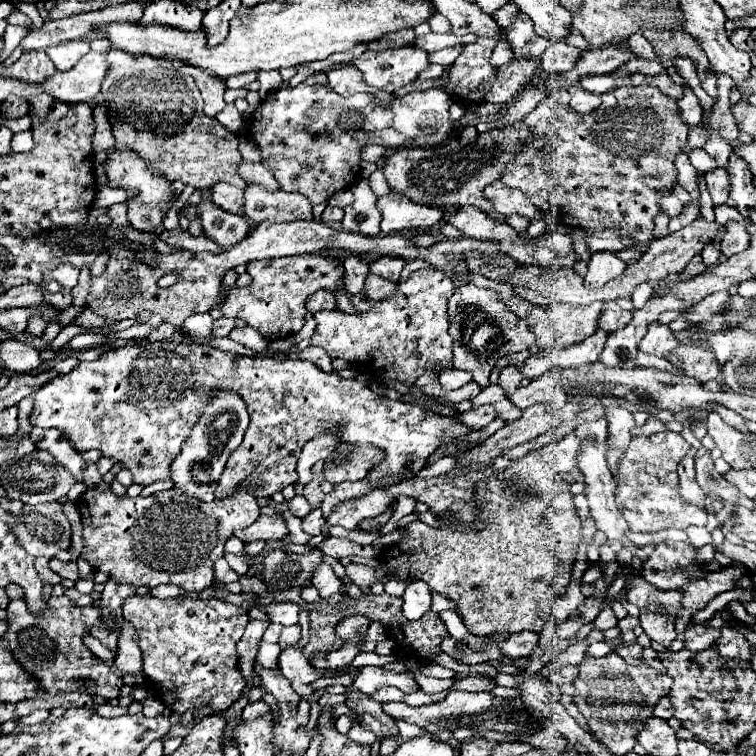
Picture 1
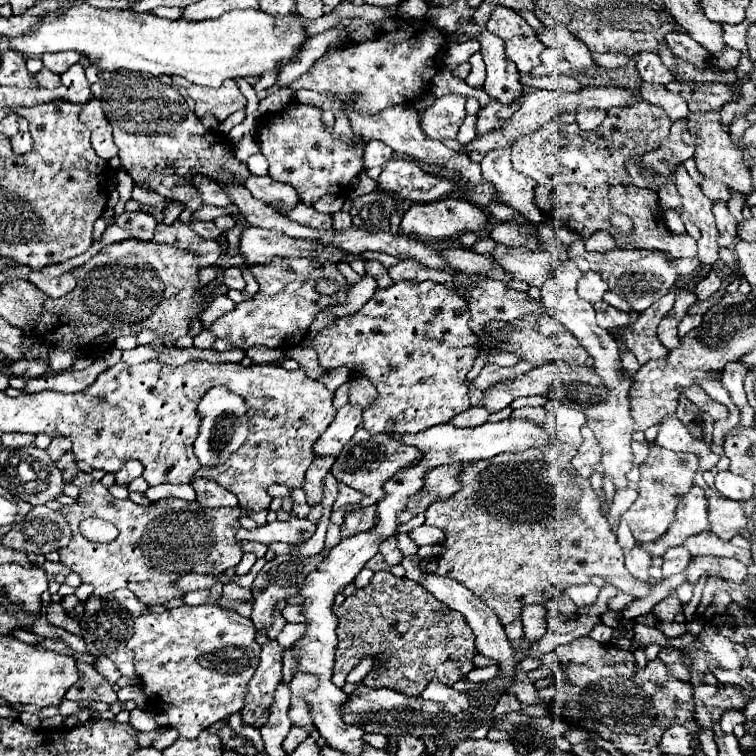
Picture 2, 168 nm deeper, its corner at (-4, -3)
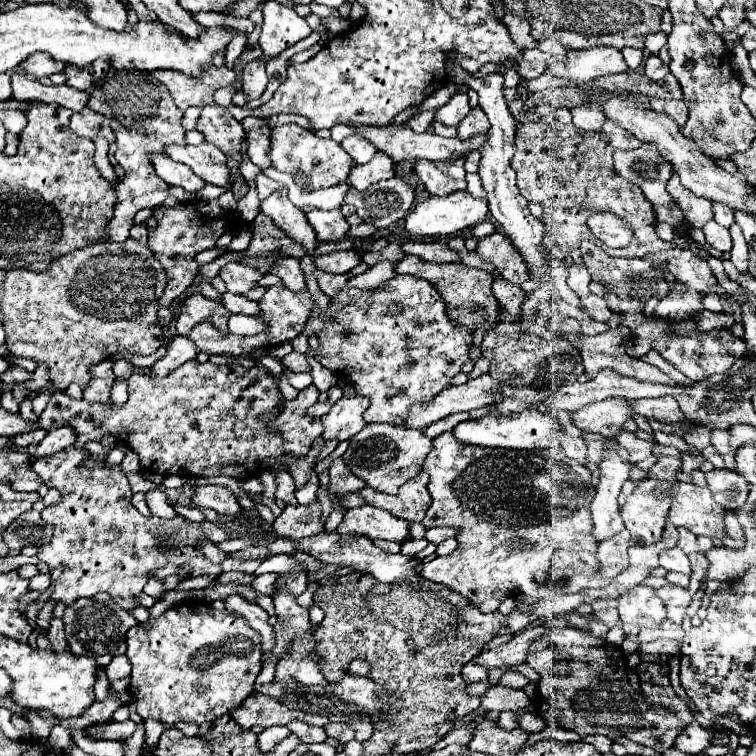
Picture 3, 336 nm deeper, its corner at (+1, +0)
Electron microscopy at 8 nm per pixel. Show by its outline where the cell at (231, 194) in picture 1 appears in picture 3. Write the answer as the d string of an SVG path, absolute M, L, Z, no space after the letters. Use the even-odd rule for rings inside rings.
M152 153L152 165L156 169L156 175L162 181L166 181L170 185L178 185L178 187L186 189L188 193L198 193L206 185L200 177L196 177L192 173L192 169L188 165L176 163L170 157L166 157L166 155Z

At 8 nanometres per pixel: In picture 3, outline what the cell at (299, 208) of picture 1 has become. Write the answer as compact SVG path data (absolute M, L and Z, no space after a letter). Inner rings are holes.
M322 209L310 211L306 215L306 219L314 227L318 241L340 241L348 233L348 221L340 213L340 209L332 209L332 211L322 211Z

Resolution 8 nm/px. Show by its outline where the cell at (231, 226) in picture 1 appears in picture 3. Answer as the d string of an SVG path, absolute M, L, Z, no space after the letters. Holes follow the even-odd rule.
M350 249L350 251L334 251L328 255L318 255L314 257L314 263L318 269L324 269L326 273L348 273L362 261L360 253Z

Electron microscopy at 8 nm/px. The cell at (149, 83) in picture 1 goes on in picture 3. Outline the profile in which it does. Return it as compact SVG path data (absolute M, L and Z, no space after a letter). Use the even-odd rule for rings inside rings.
M110 69L106 77L98 79L92 91L90 107L112 119L112 129L116 135L118 151L114 153L118 165L124 169L124 181L115 187L118 201L126 196L144 195L160 189L168 189L156 173L148 159L148 153L162 149L164 145L184 145L184 127L182 127L182 111L174 105L168 89L162 83L148 83L140 77L142 83L136 83L136 71Z

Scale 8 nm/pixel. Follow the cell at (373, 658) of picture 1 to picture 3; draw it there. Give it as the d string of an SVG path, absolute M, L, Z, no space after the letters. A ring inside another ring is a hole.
M292 721L292 723L288 723L288 729L290 729L292 733L296 733L302 743L322 743L322 741L326 741L326 737L328 737L322 727L306 725L306 723L302 723L302 721Z

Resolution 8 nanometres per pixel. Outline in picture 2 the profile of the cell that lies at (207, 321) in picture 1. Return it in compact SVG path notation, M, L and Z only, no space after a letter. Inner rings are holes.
M217 296L217 298L207 306L207 310L201 314L201 324L203 324L203 328L209 328L209 324L213 324L213 320L217 320L217 318L221 318L223 314L231 312L233 306L235 306L235 302L229 300L227 296Z

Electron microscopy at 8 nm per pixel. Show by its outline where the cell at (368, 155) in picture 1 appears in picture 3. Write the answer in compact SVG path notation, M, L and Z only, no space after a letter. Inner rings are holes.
M348 135L342 139L340 145L356 163L368 163L376 153L376 147L360 135Z

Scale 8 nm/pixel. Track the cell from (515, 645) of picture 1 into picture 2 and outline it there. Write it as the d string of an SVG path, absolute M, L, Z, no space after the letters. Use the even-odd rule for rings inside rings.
M539 604L523 606L521 616L525 616L525 642L533 644L545 636L545 608Z

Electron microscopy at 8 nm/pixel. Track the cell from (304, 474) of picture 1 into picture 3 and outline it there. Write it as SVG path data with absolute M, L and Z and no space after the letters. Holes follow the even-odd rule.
M342 397L332 409L322 415L322 425L324 425L324 439L338 439L346 441L352 439L364 425L364 411L368 409L370 401L368 397Z

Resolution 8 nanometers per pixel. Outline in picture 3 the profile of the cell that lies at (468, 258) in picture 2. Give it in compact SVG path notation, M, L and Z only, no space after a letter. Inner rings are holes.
M406 241L402 243L402 251L408 255L416 255L424 261L432 263L456 263L460 261L458 253L448 249L448 245L438 241Z

